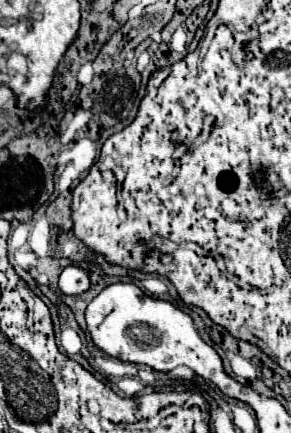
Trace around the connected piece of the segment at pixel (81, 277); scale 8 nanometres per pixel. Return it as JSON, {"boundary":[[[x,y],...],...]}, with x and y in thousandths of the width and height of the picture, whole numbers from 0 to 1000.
{"boundary":[[[237,612],[203,637],[199,665],[223,681],[271,681],[306,672],[313,663],[313,630],[299,621]]]}

